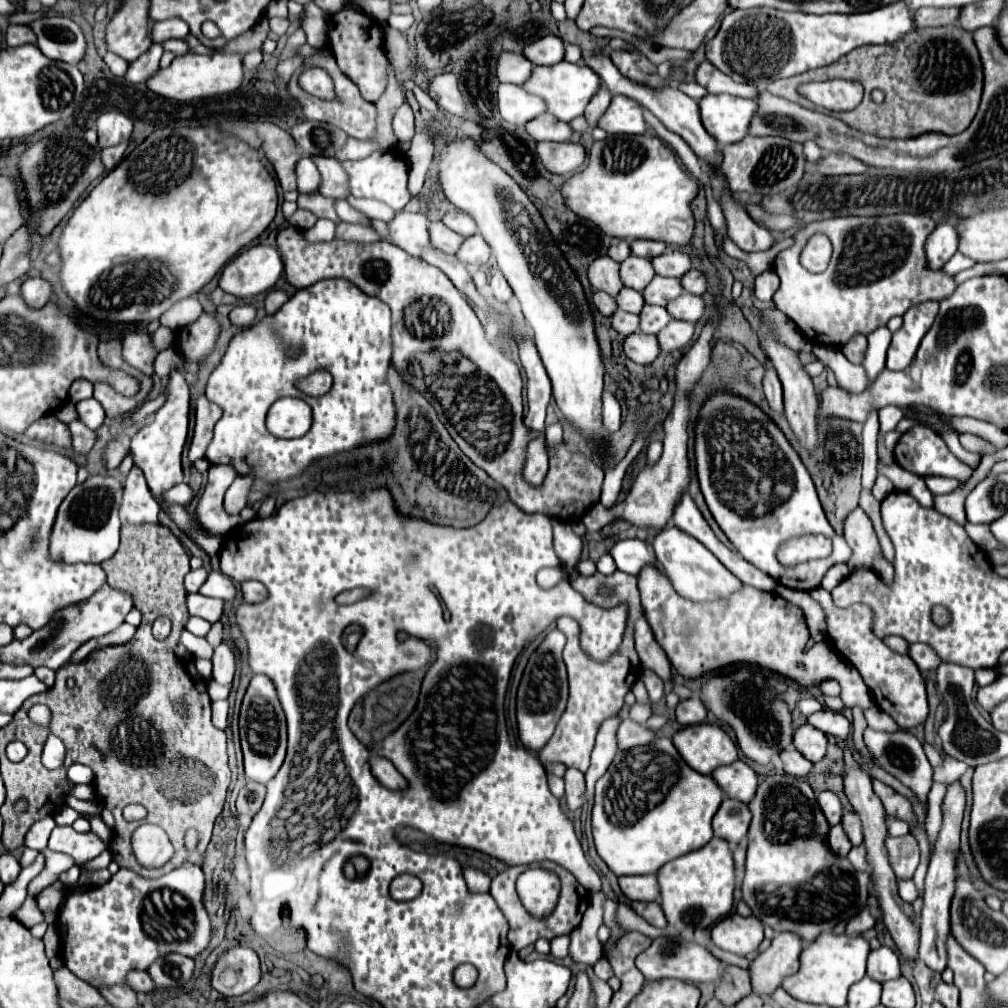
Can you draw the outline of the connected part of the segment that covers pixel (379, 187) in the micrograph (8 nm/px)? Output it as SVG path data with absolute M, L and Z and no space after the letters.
M379 148L363 160L343 162L343 168L349 176L347 184L349 184L349 190L351 190L353 196L383 200L385 204L393 204L393 210L405 208L405 204L411 200L411 194L407 190L407 162L405 162L403 156L399 156L393 150Z

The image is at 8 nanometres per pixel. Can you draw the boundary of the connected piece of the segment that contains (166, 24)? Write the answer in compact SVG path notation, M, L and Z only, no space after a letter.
M169 18L163 22L155 22L151 29L151 39L161 44L168 39L185 39L189 34L189 26L181 18Z

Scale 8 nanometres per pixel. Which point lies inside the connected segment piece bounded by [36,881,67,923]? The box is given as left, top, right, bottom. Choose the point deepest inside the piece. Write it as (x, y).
(49, 899)

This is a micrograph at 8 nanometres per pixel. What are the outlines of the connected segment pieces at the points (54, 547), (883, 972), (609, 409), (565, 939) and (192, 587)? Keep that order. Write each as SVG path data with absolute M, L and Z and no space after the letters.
M89 476L83 484L77 484L67 498L61 502L51 536L49 536L49 556L53 562L93 562L101 564L111 558L119 546L119 504L121 504L123 484L117 476Z
M887 946L871 950L869 958L867 958L867 976L871 976L877 982L887 982L887 980L899 978L901 976L899 956Z
M603 392L603 428L607 434L613 434L619 430L621 426L621 408L619 408L619 402L617 398L611 394L611 392Z
M557 936L551 940L551 956L555 956L555 958L569 956L569 936Z
M205 568L191 570L191 572L185 576L185 588L187 588L187 592L197 592L199 586L205 582L205 578L207 578L207 570L205 570Z

